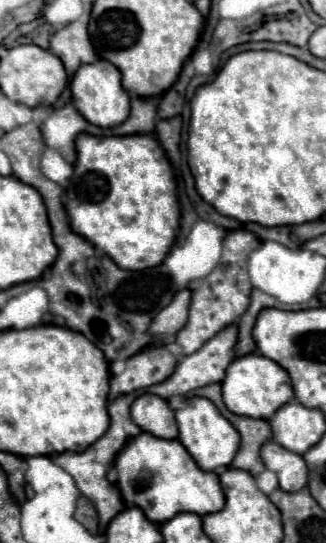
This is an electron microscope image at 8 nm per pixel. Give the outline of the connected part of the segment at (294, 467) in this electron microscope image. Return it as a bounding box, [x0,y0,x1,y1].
[261,440,307,492]

